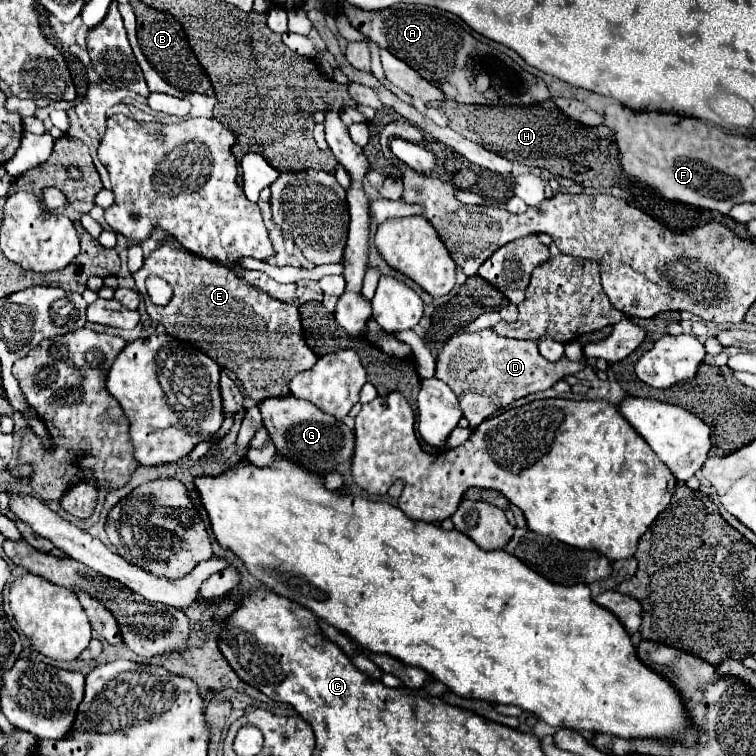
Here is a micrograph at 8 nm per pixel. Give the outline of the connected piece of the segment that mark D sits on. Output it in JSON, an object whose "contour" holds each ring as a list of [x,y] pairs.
{"contour":[[[482,329],[476,333],[462,333],[448,339],[436,357],[436,379],[450,385],[458,395],[464,417],[470,421],[470,427],[478,427],[492,413],[508,407],[512,401],[526,397],[528,393],[550,389],[554,383],[566,375],[574,375],[586,367],[586,361],[570,361],[568,357],[558,359],[558,363],[546,361],[534,341],[508,339],[492,329]]]}

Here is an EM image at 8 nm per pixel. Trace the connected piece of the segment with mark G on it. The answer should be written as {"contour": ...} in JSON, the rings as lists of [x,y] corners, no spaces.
{"contour":[[[294,395],[264,399],[260,405],[264,427],[268,429],[278,453],[296,459],[298,463],[310,467],[312,471],[330,473],[340,463],[352,457],[354,451],[354,433],[338,419],[314,407],[310,401],[296,399]]]}

